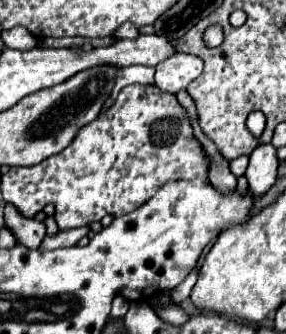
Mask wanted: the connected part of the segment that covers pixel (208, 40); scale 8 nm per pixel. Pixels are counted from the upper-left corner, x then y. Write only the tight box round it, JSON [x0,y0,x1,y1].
[203,25,224,48]

